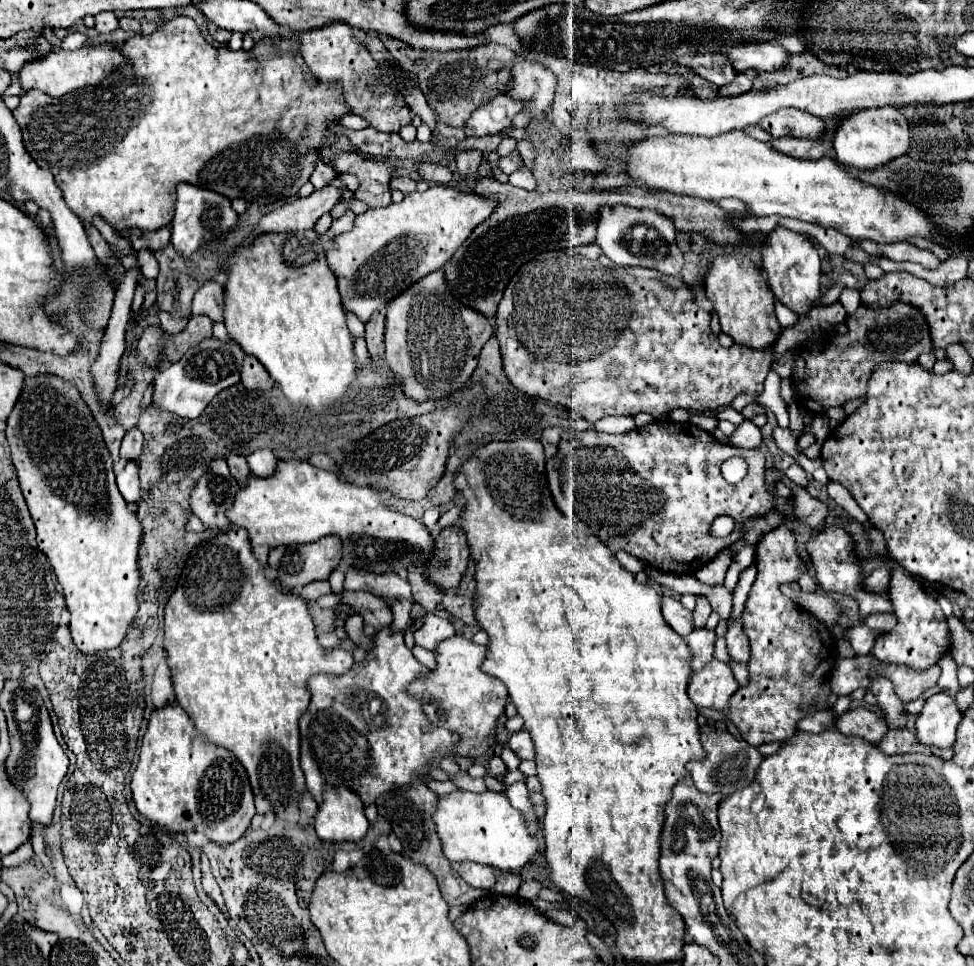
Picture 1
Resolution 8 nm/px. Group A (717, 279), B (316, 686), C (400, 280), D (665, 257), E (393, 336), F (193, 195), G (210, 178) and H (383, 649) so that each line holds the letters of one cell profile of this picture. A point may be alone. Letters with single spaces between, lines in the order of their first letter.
A
B H
C
D
E
F
G

